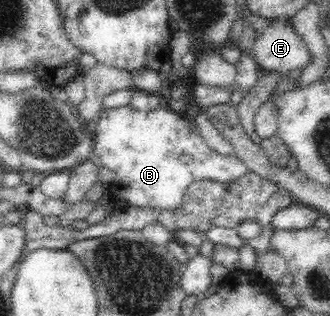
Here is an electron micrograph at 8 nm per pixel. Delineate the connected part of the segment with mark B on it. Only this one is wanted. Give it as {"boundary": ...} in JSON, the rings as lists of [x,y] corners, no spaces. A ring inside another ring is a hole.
{"boundary":[[[131,104],[116,109],[104,108],[96,127],[91,160],[114,171],[116,184],[106,192],[126,206],[176,209],[192,184],[204,180],[227,184],[248,171],[238,156],[222,156],[210,149],[198,131],[191,129],[188,120],[168,106],[144,112]]]}

